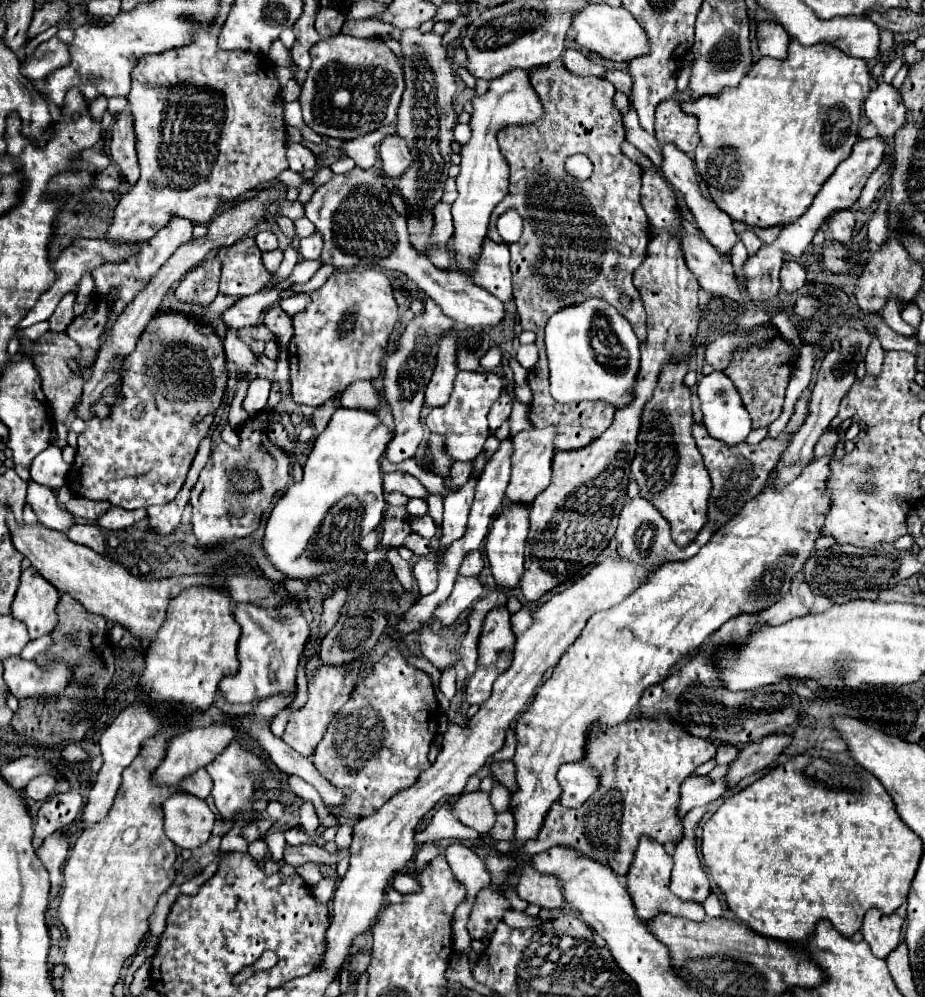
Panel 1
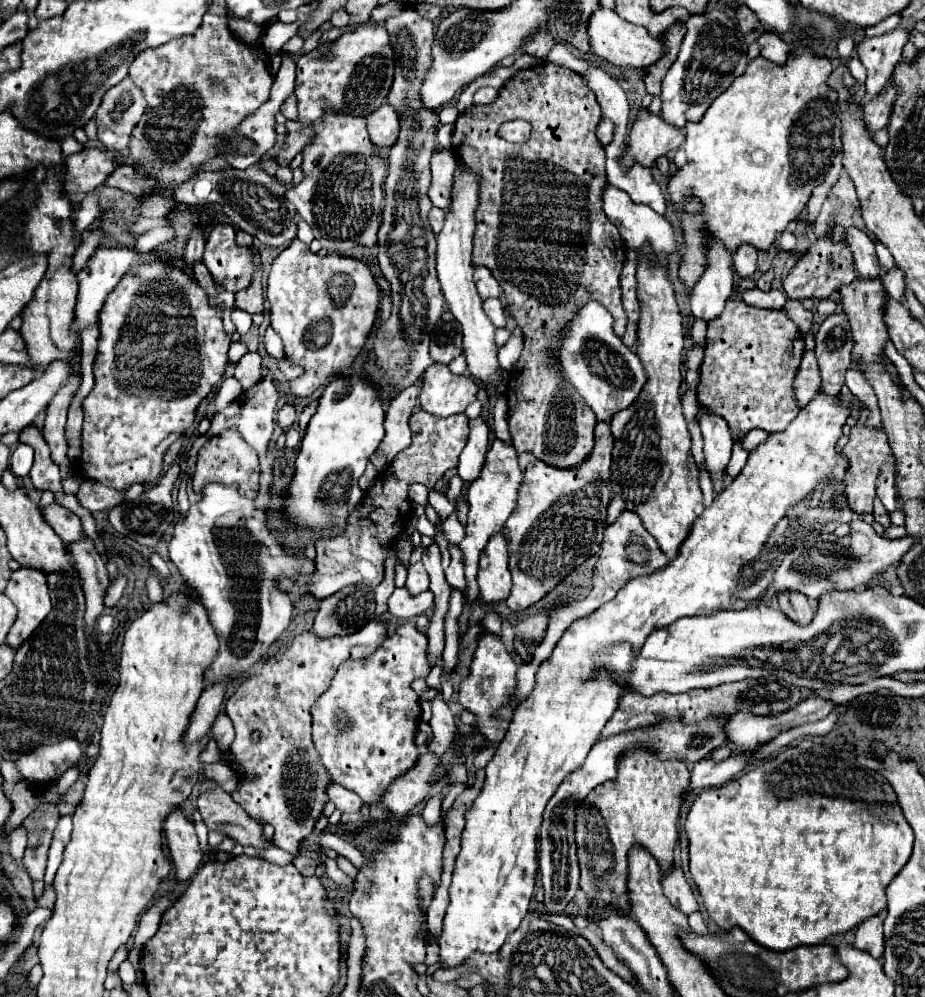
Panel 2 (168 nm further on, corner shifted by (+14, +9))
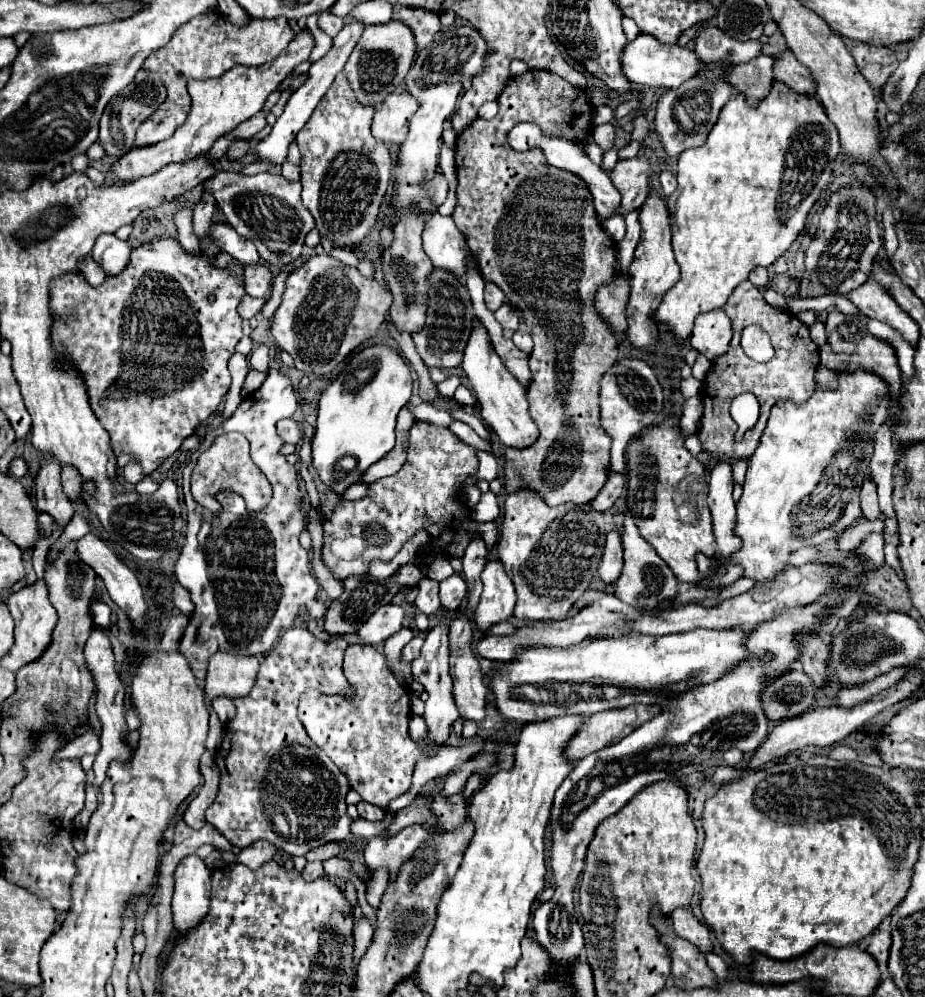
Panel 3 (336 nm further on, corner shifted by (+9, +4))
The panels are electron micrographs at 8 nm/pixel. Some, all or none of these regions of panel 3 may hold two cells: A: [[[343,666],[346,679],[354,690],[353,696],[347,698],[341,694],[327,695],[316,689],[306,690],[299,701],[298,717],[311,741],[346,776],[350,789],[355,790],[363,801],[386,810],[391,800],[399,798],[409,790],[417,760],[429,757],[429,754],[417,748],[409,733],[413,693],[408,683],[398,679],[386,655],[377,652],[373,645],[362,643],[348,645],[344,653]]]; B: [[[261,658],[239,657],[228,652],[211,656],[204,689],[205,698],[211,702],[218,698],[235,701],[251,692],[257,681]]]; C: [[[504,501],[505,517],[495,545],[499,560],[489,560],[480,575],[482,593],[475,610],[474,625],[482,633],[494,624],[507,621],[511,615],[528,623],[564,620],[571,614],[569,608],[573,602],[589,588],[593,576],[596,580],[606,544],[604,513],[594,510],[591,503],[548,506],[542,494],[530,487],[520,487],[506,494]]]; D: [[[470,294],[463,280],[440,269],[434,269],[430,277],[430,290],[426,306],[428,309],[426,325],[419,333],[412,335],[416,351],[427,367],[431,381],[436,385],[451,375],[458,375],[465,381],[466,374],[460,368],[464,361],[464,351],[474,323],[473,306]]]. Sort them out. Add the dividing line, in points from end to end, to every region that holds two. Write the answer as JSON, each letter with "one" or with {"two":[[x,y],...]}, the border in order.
{"A":"one","B":"one","C":{"two":[[498,560],[502,563],[507,577],[515,589],[514,614]]},"D":{"two":[[427,367],[443,368],[459,367]]}}

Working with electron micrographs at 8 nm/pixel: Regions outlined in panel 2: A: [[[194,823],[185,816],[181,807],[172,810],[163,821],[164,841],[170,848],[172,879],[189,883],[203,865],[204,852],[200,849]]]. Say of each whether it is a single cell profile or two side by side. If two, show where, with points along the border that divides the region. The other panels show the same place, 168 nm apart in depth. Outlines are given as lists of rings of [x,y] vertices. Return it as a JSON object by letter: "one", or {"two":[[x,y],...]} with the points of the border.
{"A":"one"}

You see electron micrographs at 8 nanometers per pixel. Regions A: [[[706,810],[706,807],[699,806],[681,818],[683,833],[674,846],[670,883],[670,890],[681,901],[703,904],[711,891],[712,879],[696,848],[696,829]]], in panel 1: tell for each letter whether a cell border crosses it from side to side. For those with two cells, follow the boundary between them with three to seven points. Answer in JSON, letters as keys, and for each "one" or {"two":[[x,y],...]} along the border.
{"A":"one"}

